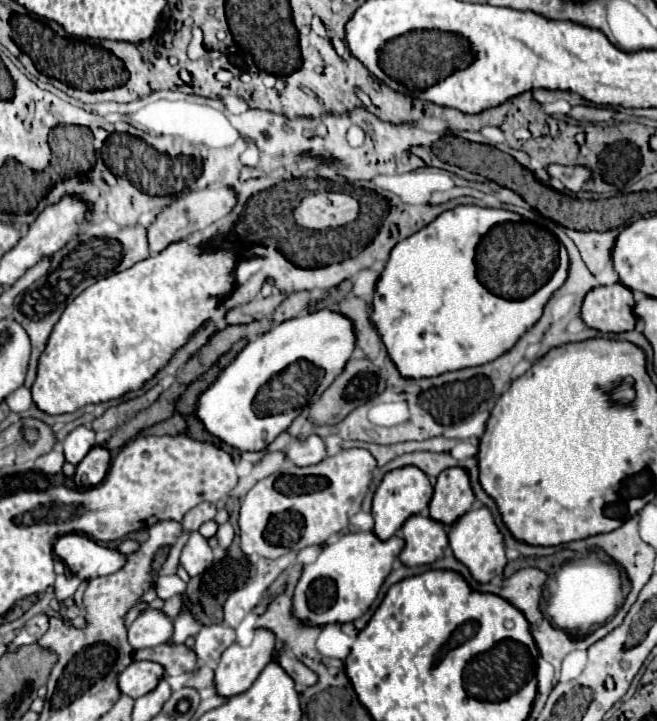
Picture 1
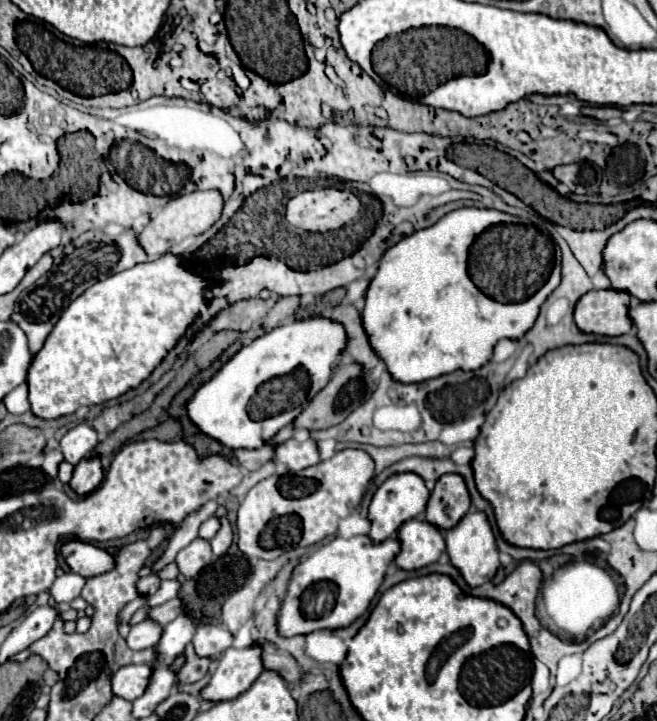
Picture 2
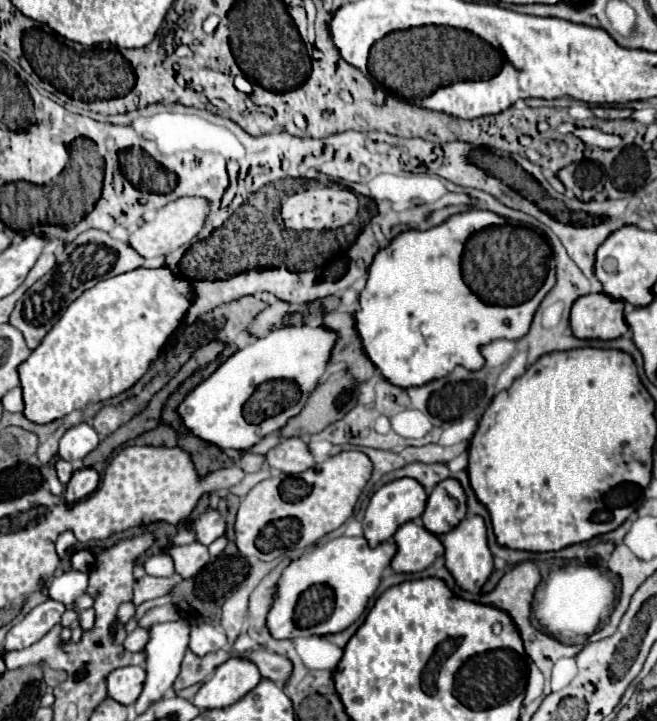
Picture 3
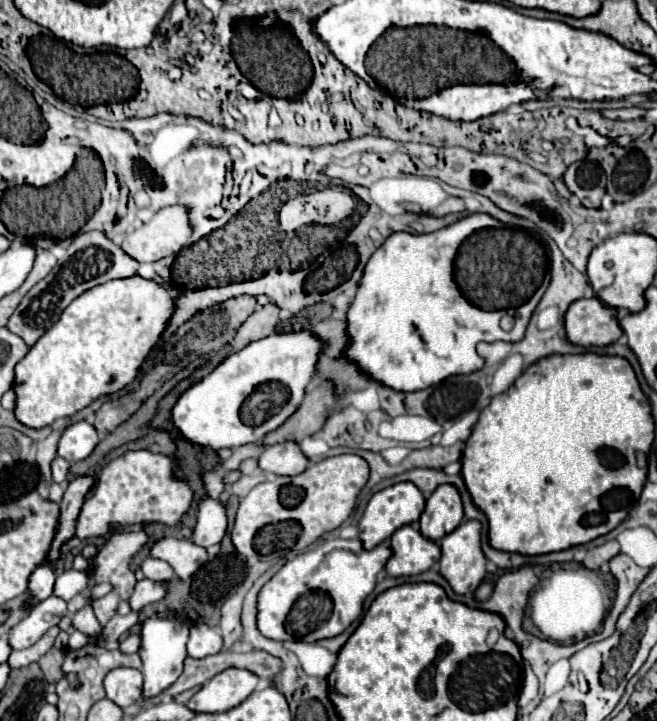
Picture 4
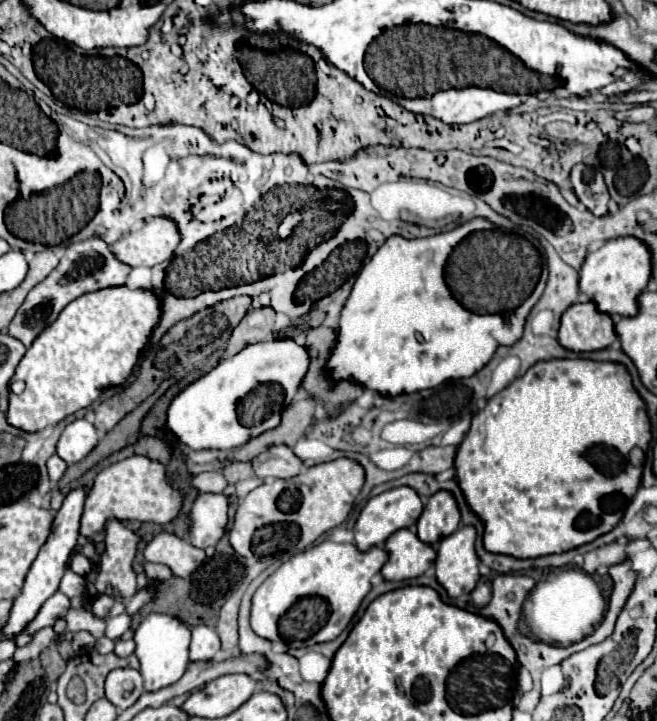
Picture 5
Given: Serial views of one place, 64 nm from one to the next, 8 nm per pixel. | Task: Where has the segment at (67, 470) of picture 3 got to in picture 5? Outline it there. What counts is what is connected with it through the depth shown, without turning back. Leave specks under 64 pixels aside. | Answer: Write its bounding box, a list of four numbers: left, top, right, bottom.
[48,456,66,484]

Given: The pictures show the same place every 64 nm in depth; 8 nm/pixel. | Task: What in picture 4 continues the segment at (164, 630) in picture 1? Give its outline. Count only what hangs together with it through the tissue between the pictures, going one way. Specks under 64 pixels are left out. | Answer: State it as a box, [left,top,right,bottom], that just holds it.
[120,634,140,654]

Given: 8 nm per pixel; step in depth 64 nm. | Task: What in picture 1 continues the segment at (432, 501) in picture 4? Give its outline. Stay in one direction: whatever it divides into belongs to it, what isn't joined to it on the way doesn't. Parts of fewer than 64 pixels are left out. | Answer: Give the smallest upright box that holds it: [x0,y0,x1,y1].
[430,466,474,524]

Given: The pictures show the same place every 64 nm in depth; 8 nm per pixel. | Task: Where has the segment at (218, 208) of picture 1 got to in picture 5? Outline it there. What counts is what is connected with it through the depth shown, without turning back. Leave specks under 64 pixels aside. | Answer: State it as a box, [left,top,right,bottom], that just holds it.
[112,216,182,266]

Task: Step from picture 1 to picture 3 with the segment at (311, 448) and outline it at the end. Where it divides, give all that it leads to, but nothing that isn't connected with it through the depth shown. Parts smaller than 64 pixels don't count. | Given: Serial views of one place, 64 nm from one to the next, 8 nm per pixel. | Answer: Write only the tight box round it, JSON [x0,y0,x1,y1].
[266,438,314,474]

